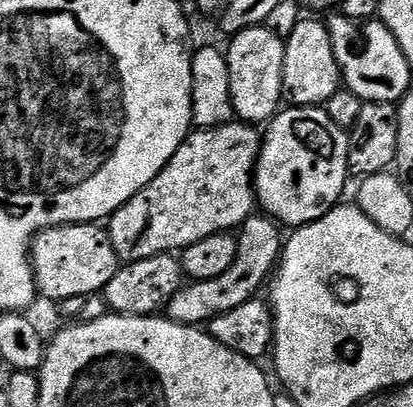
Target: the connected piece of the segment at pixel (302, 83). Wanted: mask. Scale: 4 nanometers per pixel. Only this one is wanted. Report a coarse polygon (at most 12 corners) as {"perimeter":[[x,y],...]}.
{"perimeter":[[300,19],[285,40],[283,94],[323,107],[341,89],[326,22]]}

